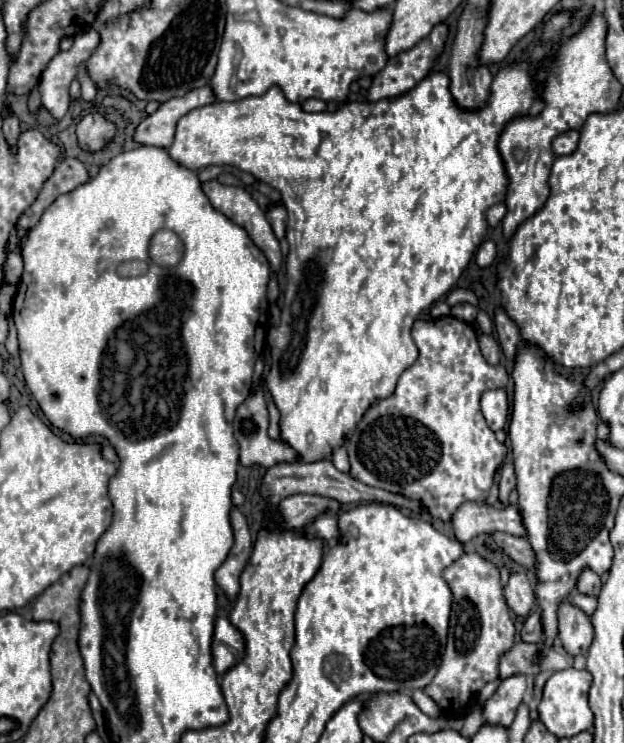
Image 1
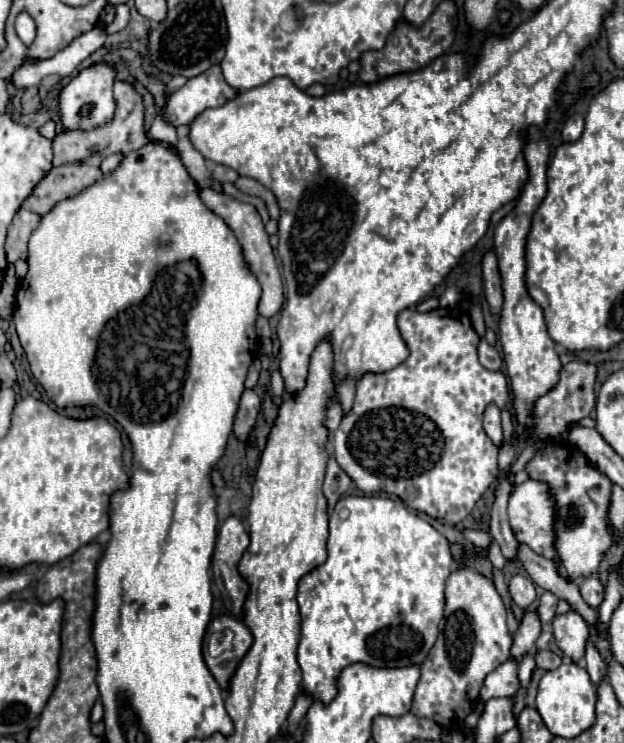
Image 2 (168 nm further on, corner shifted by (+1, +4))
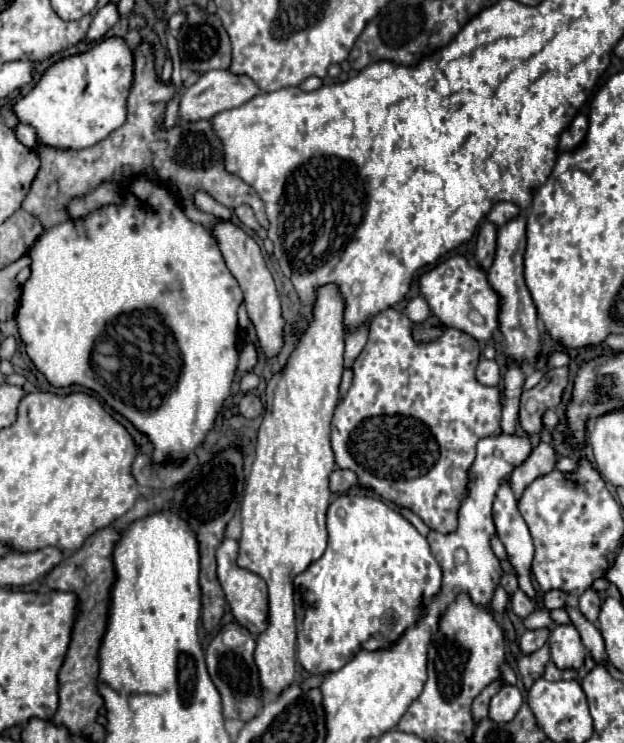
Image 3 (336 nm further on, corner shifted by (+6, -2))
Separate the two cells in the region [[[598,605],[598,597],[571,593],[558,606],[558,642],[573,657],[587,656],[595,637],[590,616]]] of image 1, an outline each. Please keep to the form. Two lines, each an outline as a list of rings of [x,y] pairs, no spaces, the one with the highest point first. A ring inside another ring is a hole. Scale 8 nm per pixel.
[[[579,591],[571,593],[570,600],[573,604],[575,604],[575,606],[578,606],[579,609],[583,610],[583,613],[587,614],[589,617],[592,616],[598,605],[598,597],[580,594]]]
[[[570,597],[562,600],[558,606],[558,642],[573,657],[578,654],[587,656],[589,647],[595,637],[595,632],[591,619],[583,610],[575,606]]]

